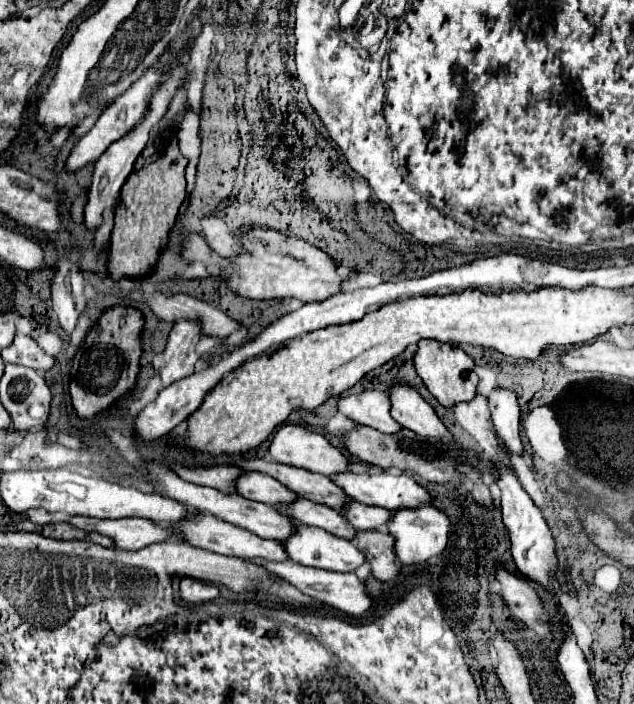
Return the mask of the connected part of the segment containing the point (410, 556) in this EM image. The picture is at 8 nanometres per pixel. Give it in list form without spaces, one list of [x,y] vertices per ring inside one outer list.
[[[422,506],[422,508],[398,508],[396,512],[392,512],[392,518],[386,526],[388,534],[394,538],[394,552],[396,558],[410,566],[416,562],[426,562],[432,556],[438,556],[446,544],[448,544],[448,534],[452,530],[450,520],[436,510],[434,506]]]

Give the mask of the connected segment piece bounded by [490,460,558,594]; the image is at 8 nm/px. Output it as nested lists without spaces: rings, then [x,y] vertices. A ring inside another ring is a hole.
[[[490,460],[490,462],[494,464],[494,484],[500,488],[500,510],[502,510],[504,526],[510,532],[512,556],[514,556],[516,568],[524,576],[528,576],[530,580],[534,580],[542,588],[546,588],[550,594],[556,594],[556,584],[552,580],[552,572],[556,572],[558,560],[556,560],[556,544],[554,544],[554,540],[550,536],[548,524],[542,518],[540,508],[532,502],[532,498],[526,494],[526,490],[518,482],[518,478],[516,478],[514,470],[510,468],[510,464],[504,466],[498,460]]]

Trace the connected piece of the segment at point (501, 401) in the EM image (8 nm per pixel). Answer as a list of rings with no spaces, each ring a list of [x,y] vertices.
[[[496,386],[488,394],[488,406],[492,412],[492,422],[504,446],[510,450],[510,454],[522,454],[520,408],[516,402],[516,394],[512,390]]]

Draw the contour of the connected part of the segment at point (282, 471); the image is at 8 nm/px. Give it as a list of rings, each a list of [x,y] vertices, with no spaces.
[[[264,458],[238,462],[236,466],[244,470],[256,470],[256,472],[268,474],[280,480],[280,484],[284,484],[296,496],[308,496],[308,500],[316,500],[318,504],[328,504],[330,508],[342,508],[350,500],[344,492],[340,492],[338,486],[332,484],[328,476],[308,472],[304,468],[296,468],[296,466],[288,466],[280,462],[268,462]]]

